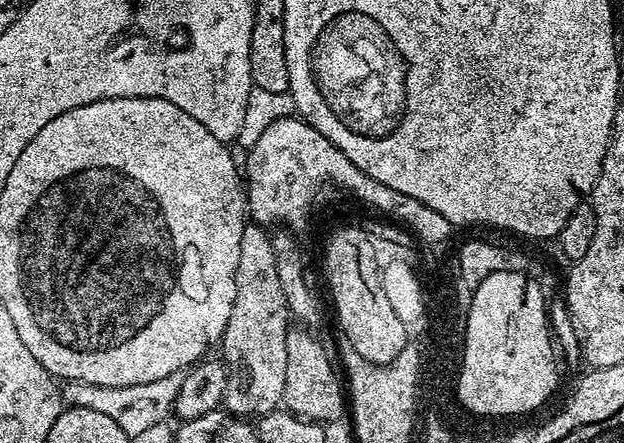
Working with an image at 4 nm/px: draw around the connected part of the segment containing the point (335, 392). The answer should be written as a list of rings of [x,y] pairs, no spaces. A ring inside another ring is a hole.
[[[301,327],[287,331],[287,381],[283,381],[283,407],[301,419],[330,425],[341,414],[346,414],[347,395],[338,372],[337,375],[333,372],[333,363],[324,345],[309,331],[312,330]]]

